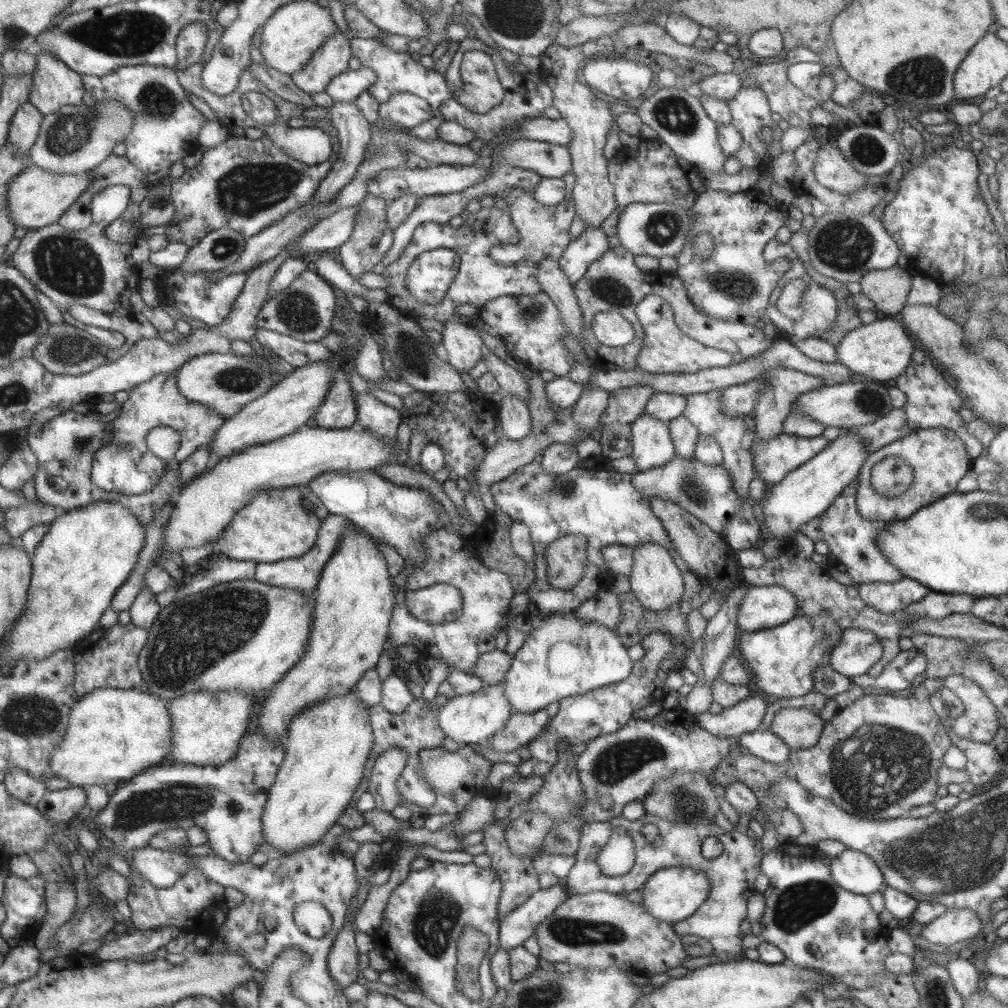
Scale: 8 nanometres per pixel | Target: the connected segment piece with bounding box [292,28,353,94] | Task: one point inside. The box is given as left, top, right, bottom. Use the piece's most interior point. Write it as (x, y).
(331, 58)

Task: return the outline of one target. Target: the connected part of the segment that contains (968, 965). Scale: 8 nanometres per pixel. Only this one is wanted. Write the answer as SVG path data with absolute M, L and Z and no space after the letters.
M967 954L951 956L946 969L948 969L948 973L952 977L952 983L954 983L954 989L960 993L960 997L967 999L974 990L979 990L978 970Z

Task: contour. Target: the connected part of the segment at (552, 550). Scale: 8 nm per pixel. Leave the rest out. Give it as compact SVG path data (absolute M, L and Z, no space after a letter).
M578 534L562 536L546 546L549 582L553 588L573 588L588 567L588 540Z

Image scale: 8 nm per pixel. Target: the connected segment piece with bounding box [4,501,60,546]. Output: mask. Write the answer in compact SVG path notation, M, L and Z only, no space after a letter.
M36 501L28 506L22 508L5 509L6 521L4 528L12 538L12 544L21 545L22 534L36 526L36 524L50 524L58 515L60 511L52 504L44 504Z

